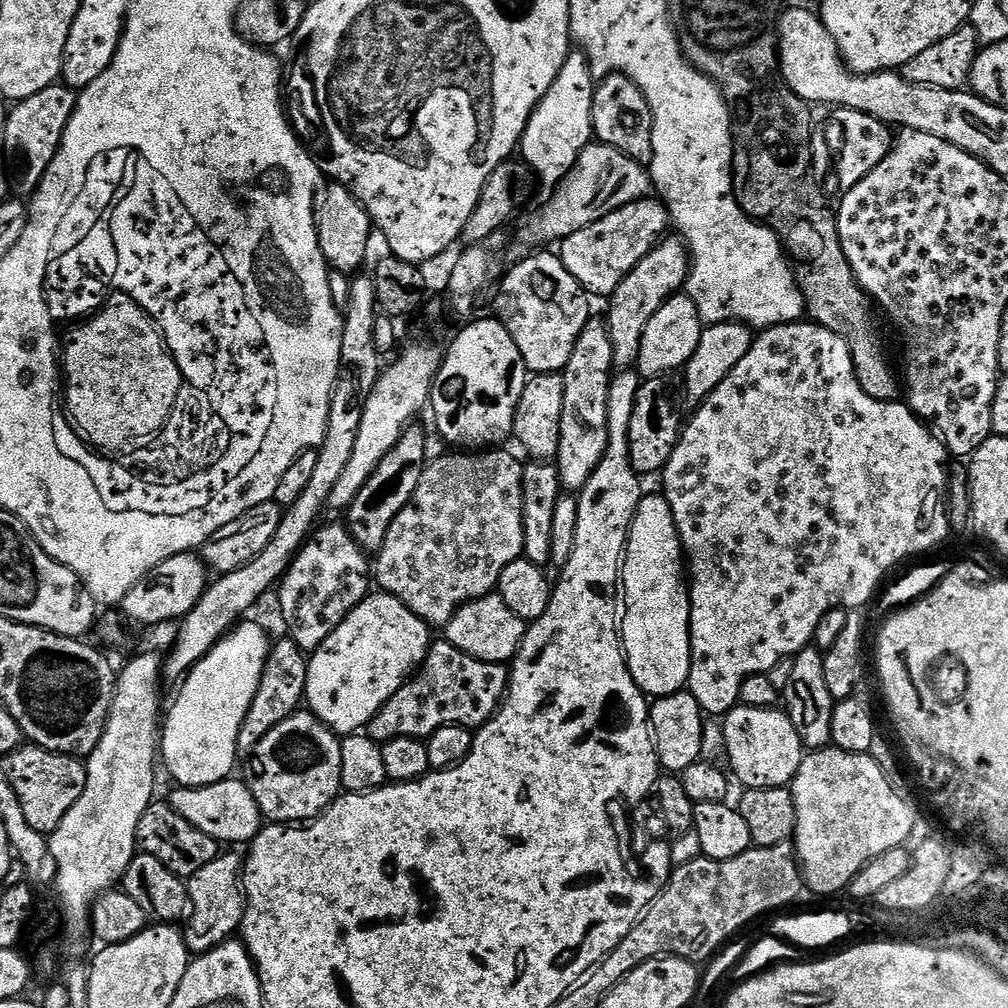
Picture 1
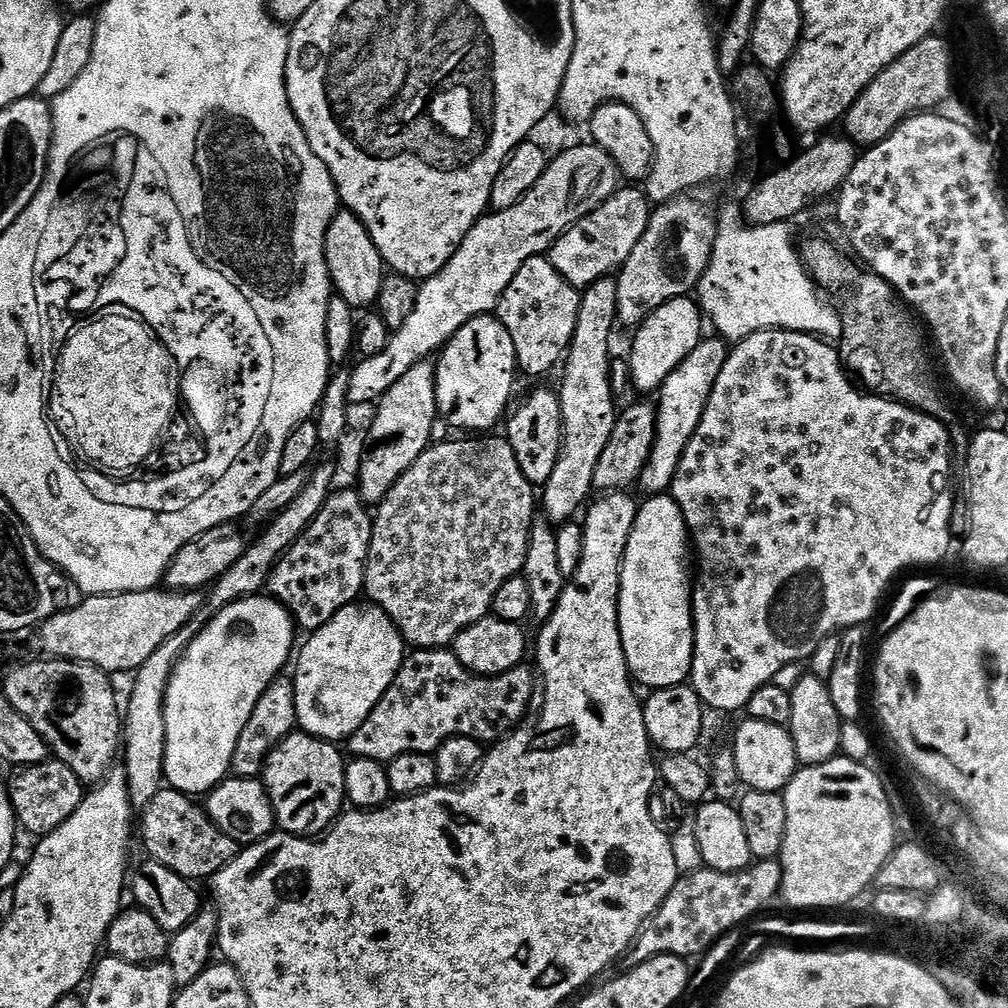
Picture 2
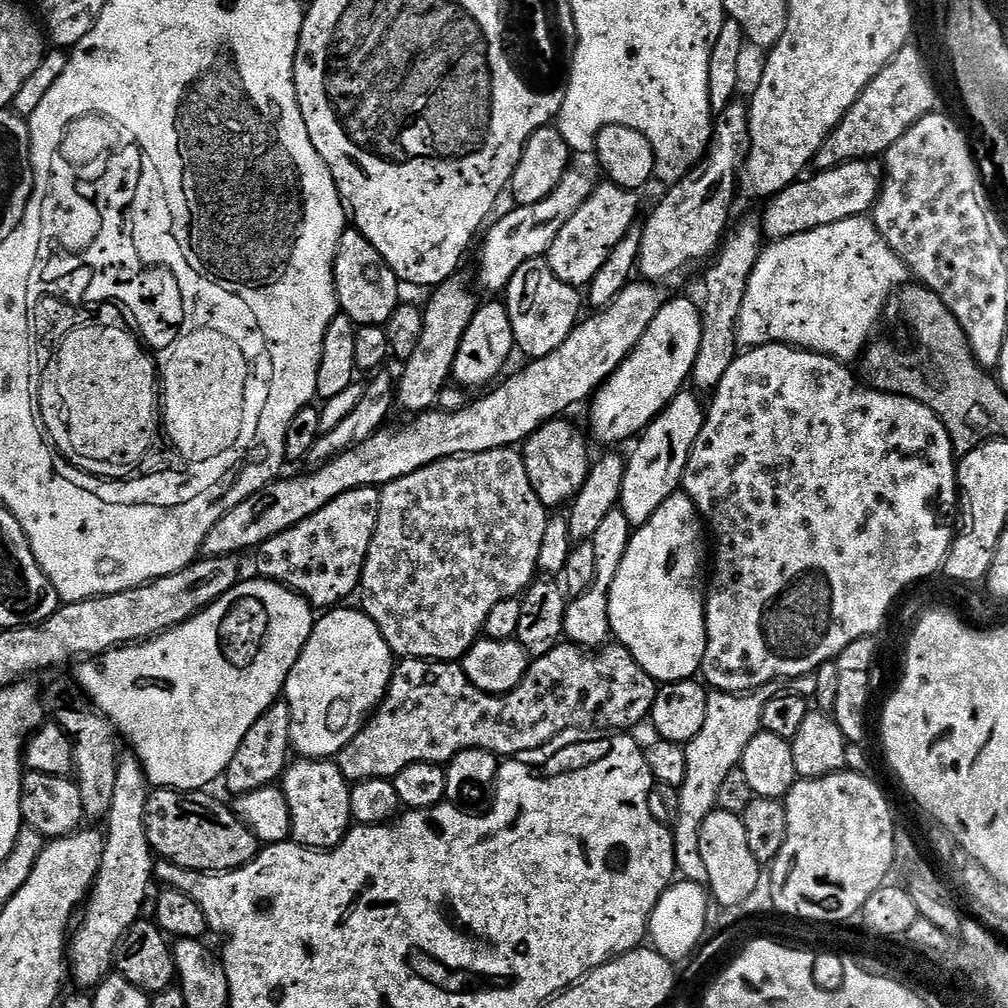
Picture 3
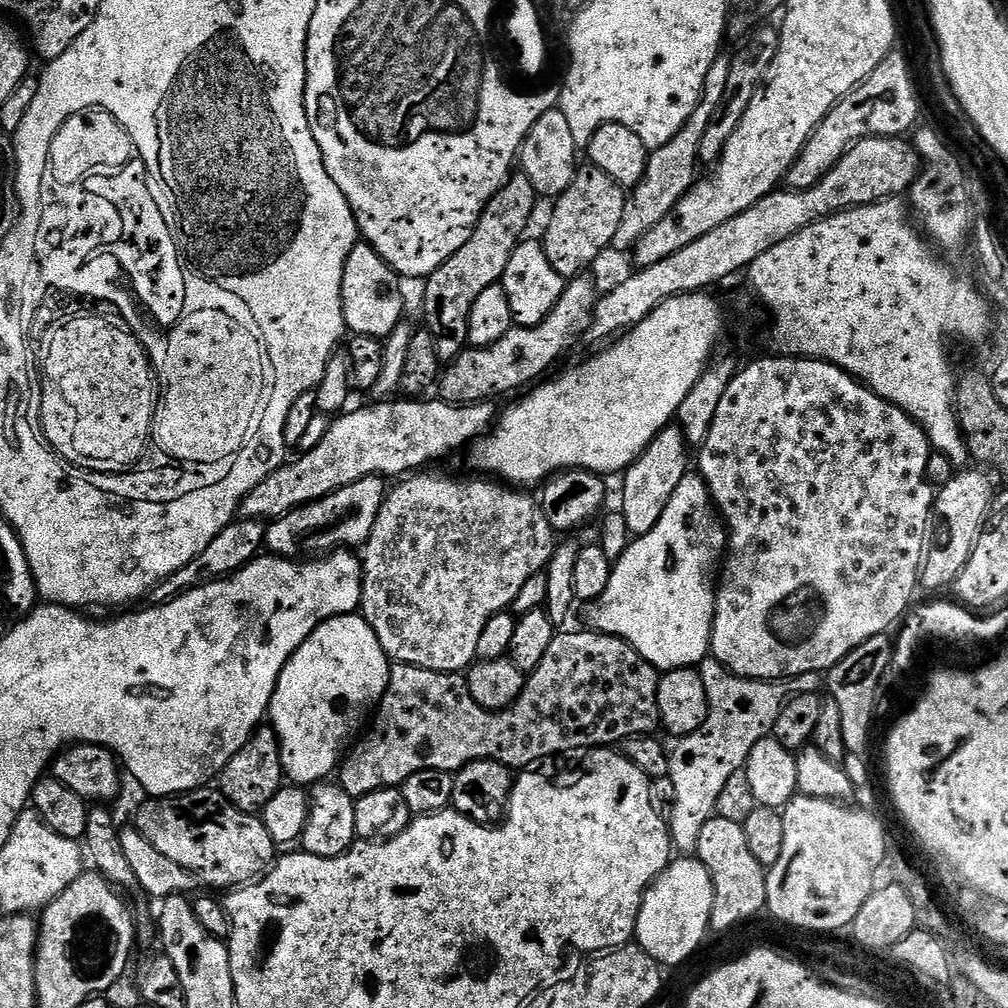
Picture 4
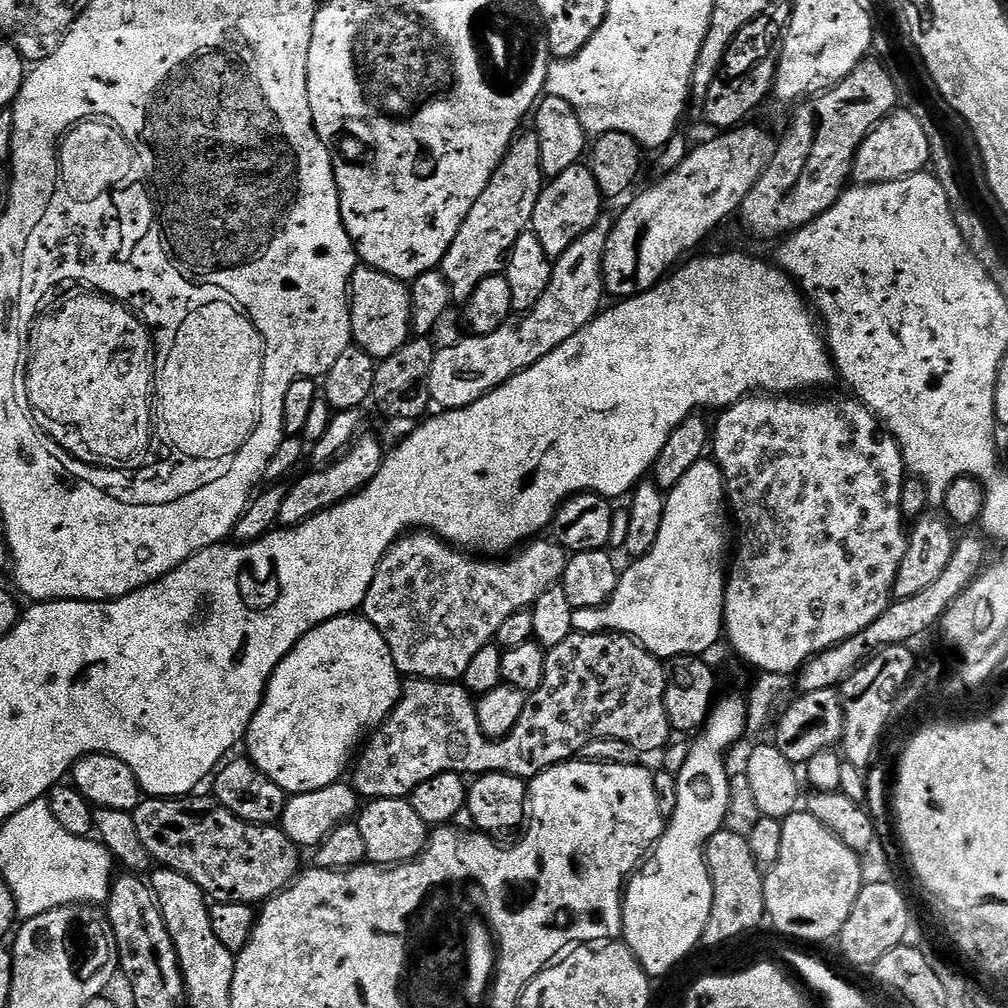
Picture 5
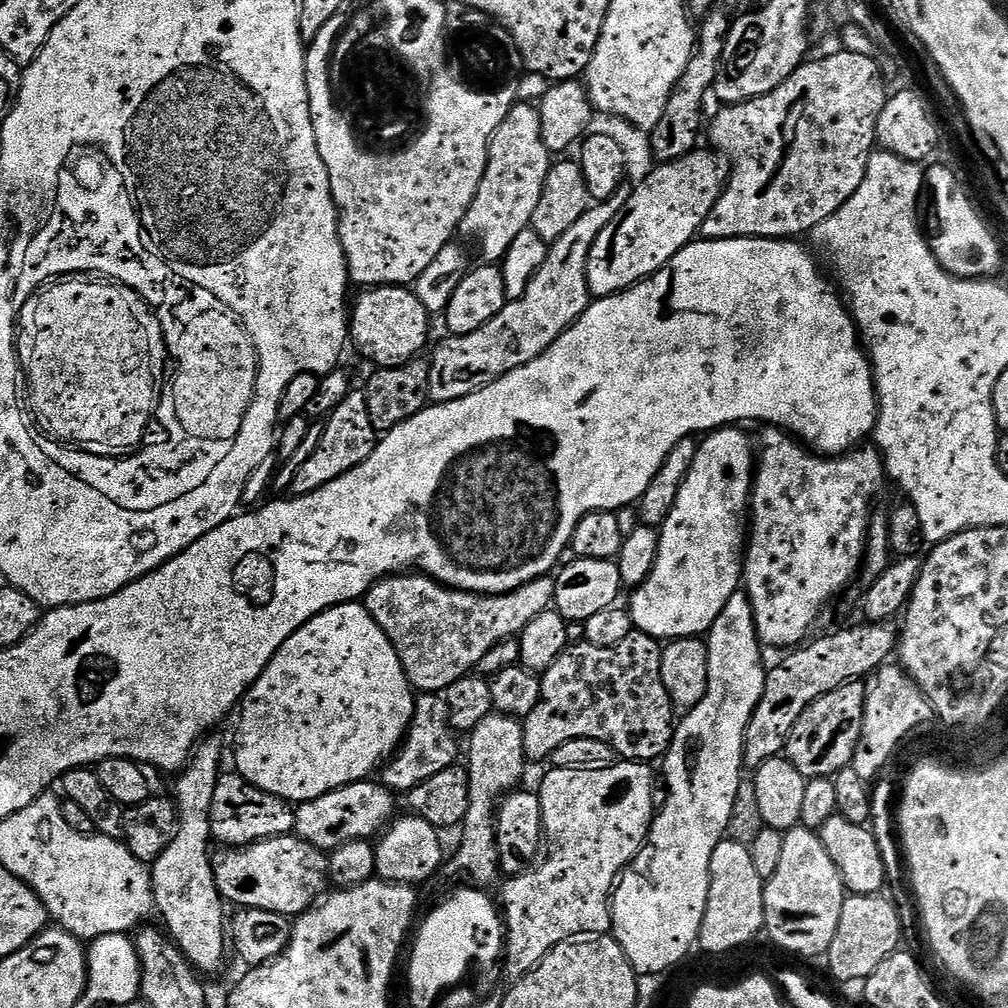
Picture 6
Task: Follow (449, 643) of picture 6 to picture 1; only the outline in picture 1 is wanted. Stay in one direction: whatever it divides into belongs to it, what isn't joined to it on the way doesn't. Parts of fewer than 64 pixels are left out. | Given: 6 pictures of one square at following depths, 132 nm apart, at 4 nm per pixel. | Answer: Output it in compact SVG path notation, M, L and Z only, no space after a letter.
M456 450L438 458L437 461L425 463L424 473L418 482L418 490L414 490L414 498L406 502L402 514L394 518L394 523L390 525L390 531L386 533L386 542L382 542L380 551L374 556L374 580L378 583L379 591L389 592L394 598L401 600L406 607L418 618L422 618L433 629L443 629L454 618L454 614L463 604L469 604L471 600L477 600L483 596L493 595L497 591L502 570L510 566L510 562L521 559L524 555L524 527L522 526L522 474L524 464L516 461L508 452L504 450Z

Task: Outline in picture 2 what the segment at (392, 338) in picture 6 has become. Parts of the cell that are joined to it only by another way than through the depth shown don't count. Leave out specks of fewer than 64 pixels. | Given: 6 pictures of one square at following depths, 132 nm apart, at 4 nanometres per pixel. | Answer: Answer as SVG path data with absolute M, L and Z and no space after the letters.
M347 210L337 212L326 230L324 257L335 295L342 297L353 310L371 309L379 301L386 265L378 246L374 246L374 238L370 238L366 226L355 214Z

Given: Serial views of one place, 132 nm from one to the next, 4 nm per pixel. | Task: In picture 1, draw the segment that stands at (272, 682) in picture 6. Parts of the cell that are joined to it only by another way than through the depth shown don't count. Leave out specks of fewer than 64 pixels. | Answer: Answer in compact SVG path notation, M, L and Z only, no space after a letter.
M373 591L353 612L318 646L318 650L308 656L306 674L307 711L314 713L322 723L341 737L350 736L367 729L368 723L378 714L378 710L401 686L410 679L416 669L423 664L429 648L434 643L434 632L430 625L418 614L414 614L398 598L389 592Z

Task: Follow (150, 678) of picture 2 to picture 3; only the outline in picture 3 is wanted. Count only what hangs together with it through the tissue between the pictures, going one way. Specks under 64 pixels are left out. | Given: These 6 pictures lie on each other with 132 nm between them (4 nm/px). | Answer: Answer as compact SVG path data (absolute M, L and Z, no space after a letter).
M135 754L121 755L116 762L118 778L114 781L114 798L110 798L110 814L106 818L106 835L104 849L98 866L96 881L87 900L82 905L82 911L75 921L68 941L68 962L71 979L76 979L81 989L92 990L113 971L116 962L116 947L130 926L141 919L144 899L148 896L148 887L154 884L154 853L146 838L146 802L150 785L144 767Z

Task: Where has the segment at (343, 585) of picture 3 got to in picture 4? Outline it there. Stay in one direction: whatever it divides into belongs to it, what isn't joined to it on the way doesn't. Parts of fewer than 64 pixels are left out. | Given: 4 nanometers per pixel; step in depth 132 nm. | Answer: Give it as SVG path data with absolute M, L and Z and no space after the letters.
M367 476L337 492L323 496L301 508L271 521L264 529L264 548L273 556L285 558L319 558L337 550L356 550L370 538L378 510L386 495L385 481L378 476Z

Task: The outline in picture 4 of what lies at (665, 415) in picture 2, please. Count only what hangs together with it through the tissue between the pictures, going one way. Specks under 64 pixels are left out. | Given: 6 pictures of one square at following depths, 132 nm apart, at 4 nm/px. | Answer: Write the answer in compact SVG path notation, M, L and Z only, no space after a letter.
M678 426L663 428L646 446L646 450L623 473L624 479L624 525L633 537L644 536L654 526L658 526L658 518L662 518L662 510L666 510L666 502L674 498L674 490L678 490L678 482L689 475L688 452L690 445L684 441L684 431Z

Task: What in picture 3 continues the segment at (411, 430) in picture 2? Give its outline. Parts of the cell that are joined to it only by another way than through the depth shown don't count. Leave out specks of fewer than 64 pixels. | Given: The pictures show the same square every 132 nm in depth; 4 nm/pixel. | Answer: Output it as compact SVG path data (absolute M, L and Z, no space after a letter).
M453 278L436 285L431 289L428 305L423 305L424 325L422 338L411 345L408 361L404 364L404 373L398 376L396 384L396 400L408 411L408 414L427 412L439 401L452 375L454 358L458 354L458 346L462 346L462 338L466 334L466 326L470 326L470 318L474 318L478 307L478 299L472 288L461 278Z

